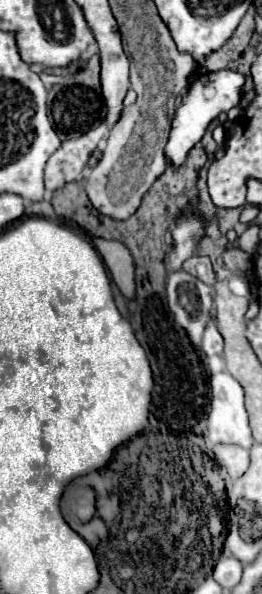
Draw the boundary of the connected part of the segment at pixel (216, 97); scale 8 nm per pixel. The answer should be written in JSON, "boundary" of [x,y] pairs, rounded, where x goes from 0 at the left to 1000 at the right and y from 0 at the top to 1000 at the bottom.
{"boundary":[[[844,116],[821,123],[782,123],[782,126],[752,126],[737,130],[721,153],[698,160],[668,200],[660,200],[660,217],[630,247],[630,258],[645,264],[645,271],[660,278],[691,278],[721,258],[721,251],[737,251],[760,234],[775,231],[790,210],[844,190],[844,187],[874,187],[882,180],[897,180],[920,167],[920,146],[935,140],[935,130],[920,123],[874,120],[874,116]]]}

